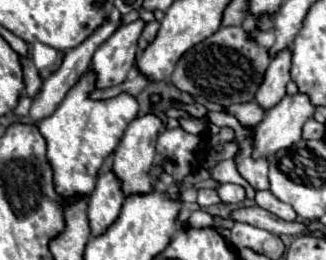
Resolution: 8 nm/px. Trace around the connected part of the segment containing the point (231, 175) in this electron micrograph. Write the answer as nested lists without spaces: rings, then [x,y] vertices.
[[[234,158],[223,160],[213,168],[209,168],[211,178],[218,184],[235,183],[245,188],[246,196],[249,199],[254,199],[255,191],[251,185],[239,174]]]

